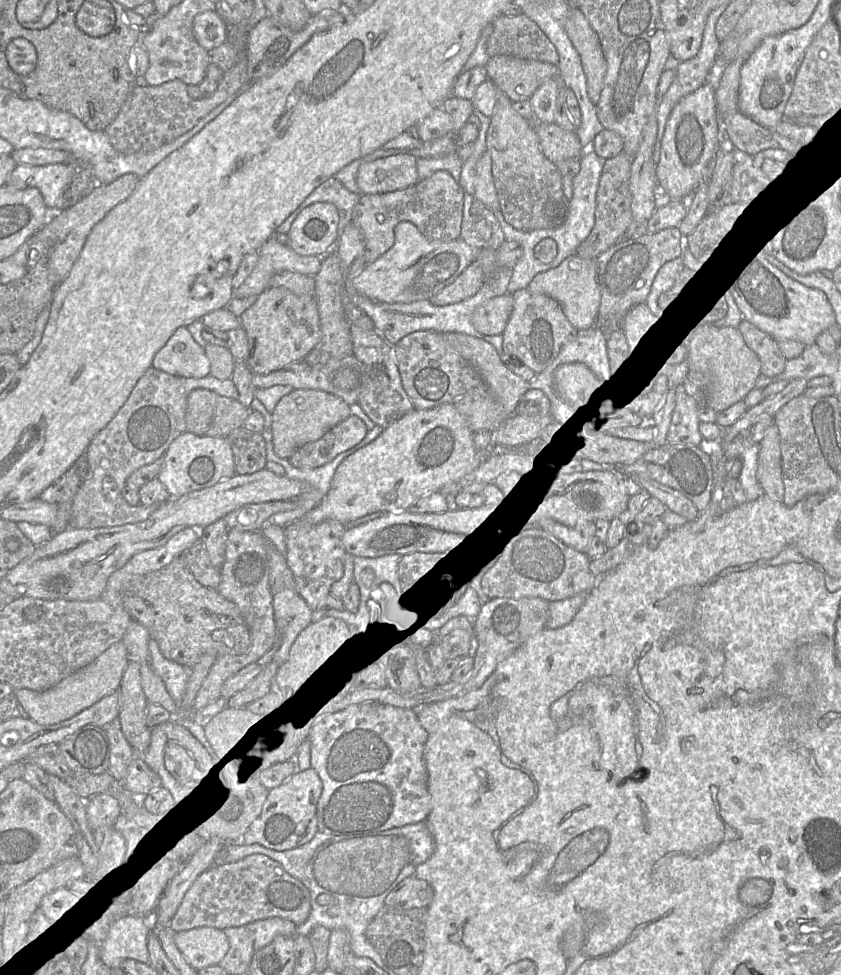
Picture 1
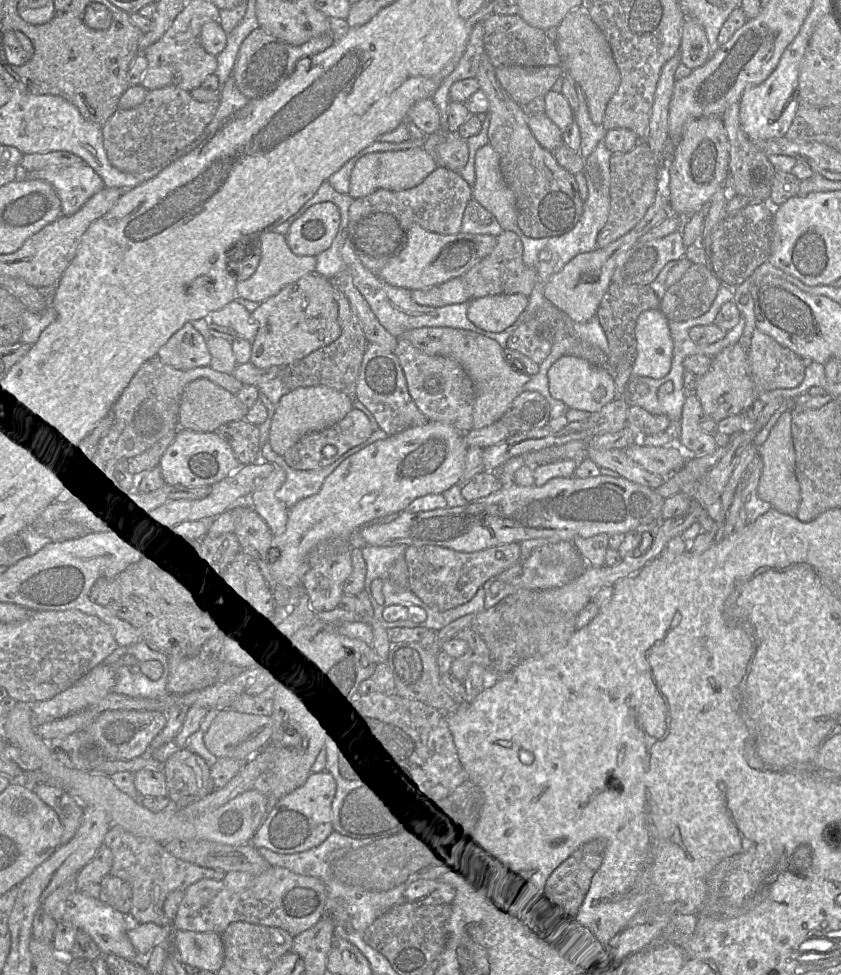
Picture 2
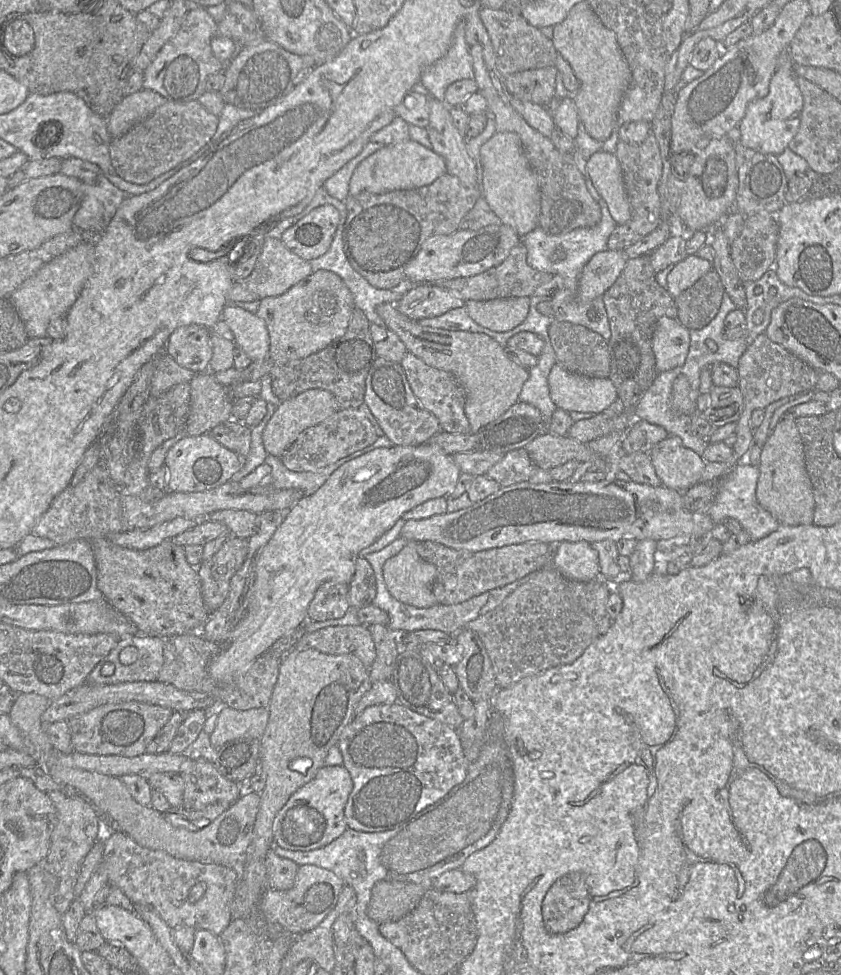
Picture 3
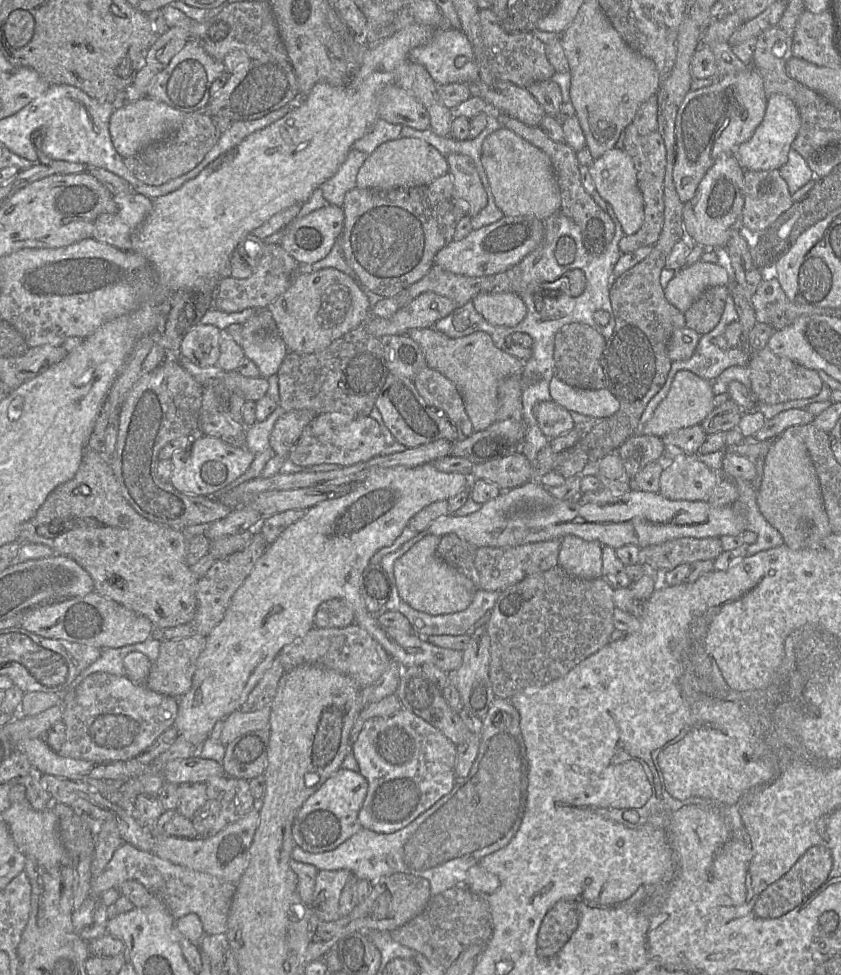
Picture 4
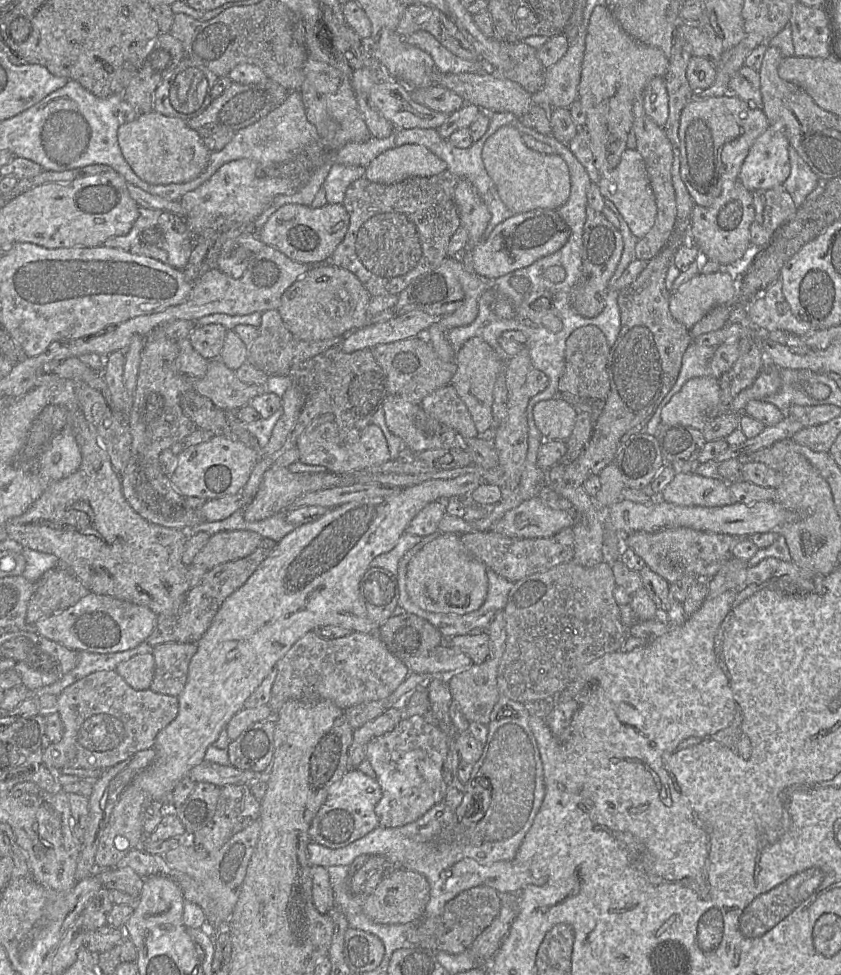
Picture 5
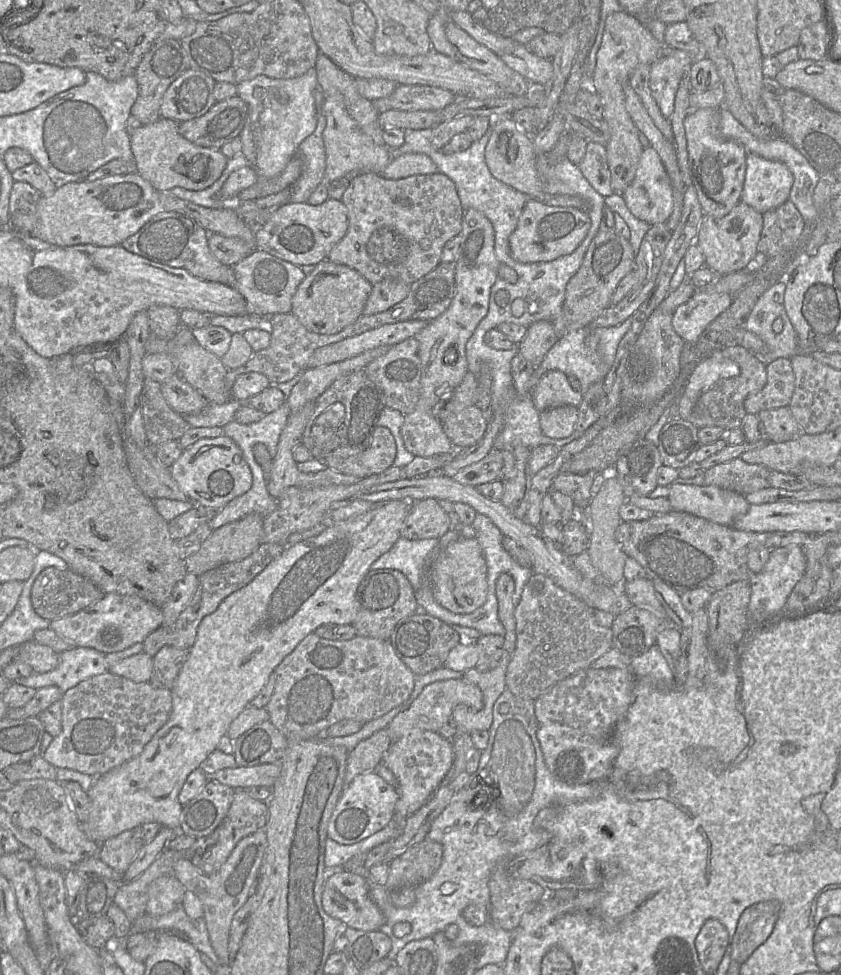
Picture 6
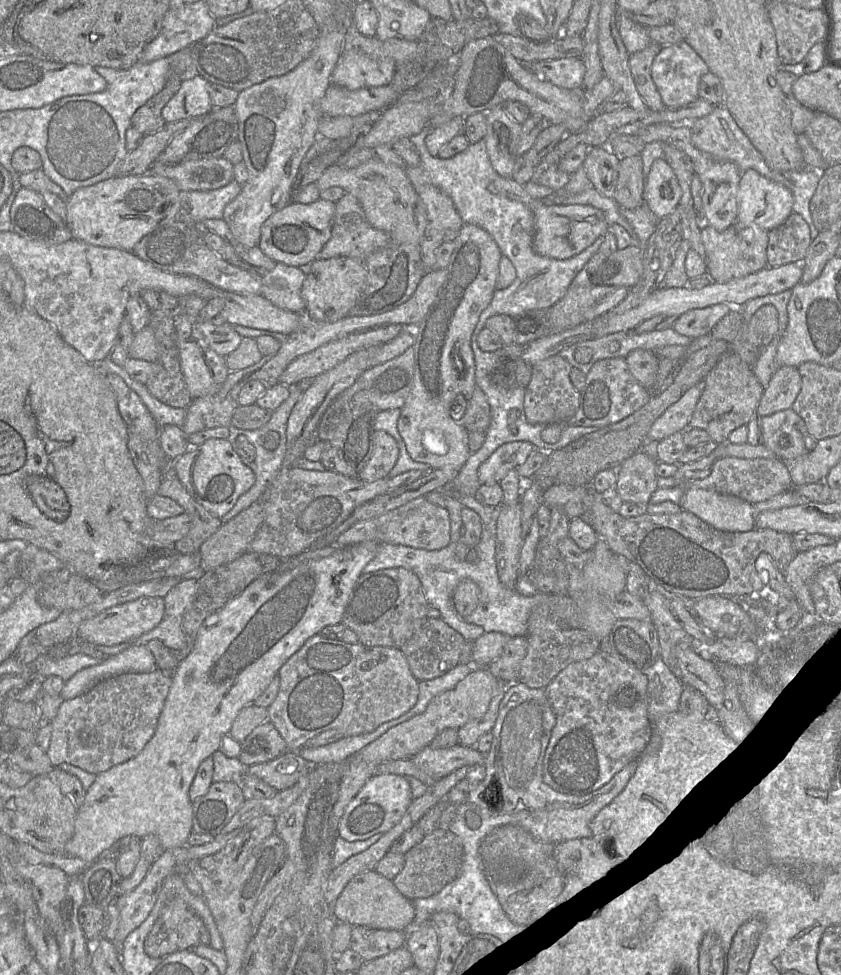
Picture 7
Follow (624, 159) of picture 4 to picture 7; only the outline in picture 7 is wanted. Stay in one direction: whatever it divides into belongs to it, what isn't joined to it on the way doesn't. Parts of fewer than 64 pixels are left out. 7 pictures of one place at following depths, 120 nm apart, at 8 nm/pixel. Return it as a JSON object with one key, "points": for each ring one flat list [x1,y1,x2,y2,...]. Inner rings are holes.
{"points":[[662,158,656,159,644,179,643,199,658,219,673,213,682,196,682,189,670,165]]}

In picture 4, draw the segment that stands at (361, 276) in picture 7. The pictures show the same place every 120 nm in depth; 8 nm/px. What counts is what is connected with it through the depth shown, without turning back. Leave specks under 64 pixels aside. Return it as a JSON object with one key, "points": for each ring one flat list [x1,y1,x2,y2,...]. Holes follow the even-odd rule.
{"points":[[323,268,318,271,296,274,288,289,268,305,282,340,289,351,299,354,320,352,334,340,345,335,371,317,370,302,361,285,349,275,335,269]]}

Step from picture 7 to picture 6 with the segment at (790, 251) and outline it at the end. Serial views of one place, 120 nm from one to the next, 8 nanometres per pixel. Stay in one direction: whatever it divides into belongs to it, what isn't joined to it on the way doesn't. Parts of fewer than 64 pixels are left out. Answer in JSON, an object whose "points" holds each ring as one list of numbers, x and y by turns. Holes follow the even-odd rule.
{"points":[[790,199,763,213,762,218,763,228,757,245,760,258,793,250,806,227,802,215]]}

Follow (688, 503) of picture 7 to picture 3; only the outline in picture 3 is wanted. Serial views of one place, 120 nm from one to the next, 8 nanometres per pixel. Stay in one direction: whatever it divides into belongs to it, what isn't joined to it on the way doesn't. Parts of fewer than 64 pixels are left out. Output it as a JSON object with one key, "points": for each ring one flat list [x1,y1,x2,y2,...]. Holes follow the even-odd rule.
{"points":[[684,445,674,449,653,449,651,462,662,485,685,492,700,483,706,461]]}

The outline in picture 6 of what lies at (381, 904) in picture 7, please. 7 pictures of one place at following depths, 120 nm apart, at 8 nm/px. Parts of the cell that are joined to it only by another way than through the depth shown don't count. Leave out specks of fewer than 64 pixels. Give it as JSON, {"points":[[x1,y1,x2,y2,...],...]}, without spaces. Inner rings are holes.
{"points":[[336,871,326,879,322,894,322,906,329,916,340,919,348,927,374,931,379,930,384,924,384,916,371,898,366,879,353,872]]}

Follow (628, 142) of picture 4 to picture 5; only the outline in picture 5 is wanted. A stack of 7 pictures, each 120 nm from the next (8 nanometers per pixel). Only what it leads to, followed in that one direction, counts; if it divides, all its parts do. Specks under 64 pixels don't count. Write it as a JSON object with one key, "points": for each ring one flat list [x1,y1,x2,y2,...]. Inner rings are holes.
{"points":[[644,91,641,92,633,103,633,122,631,132,636,137,636,151,638,151,645,163,647,176,657,205,657,216,651,230,635,245,635,258,648,261,656,256,666,245,676,221,676,196,672,183,671,169,673,165,673,149,663,127,658,126,644,110]]}

